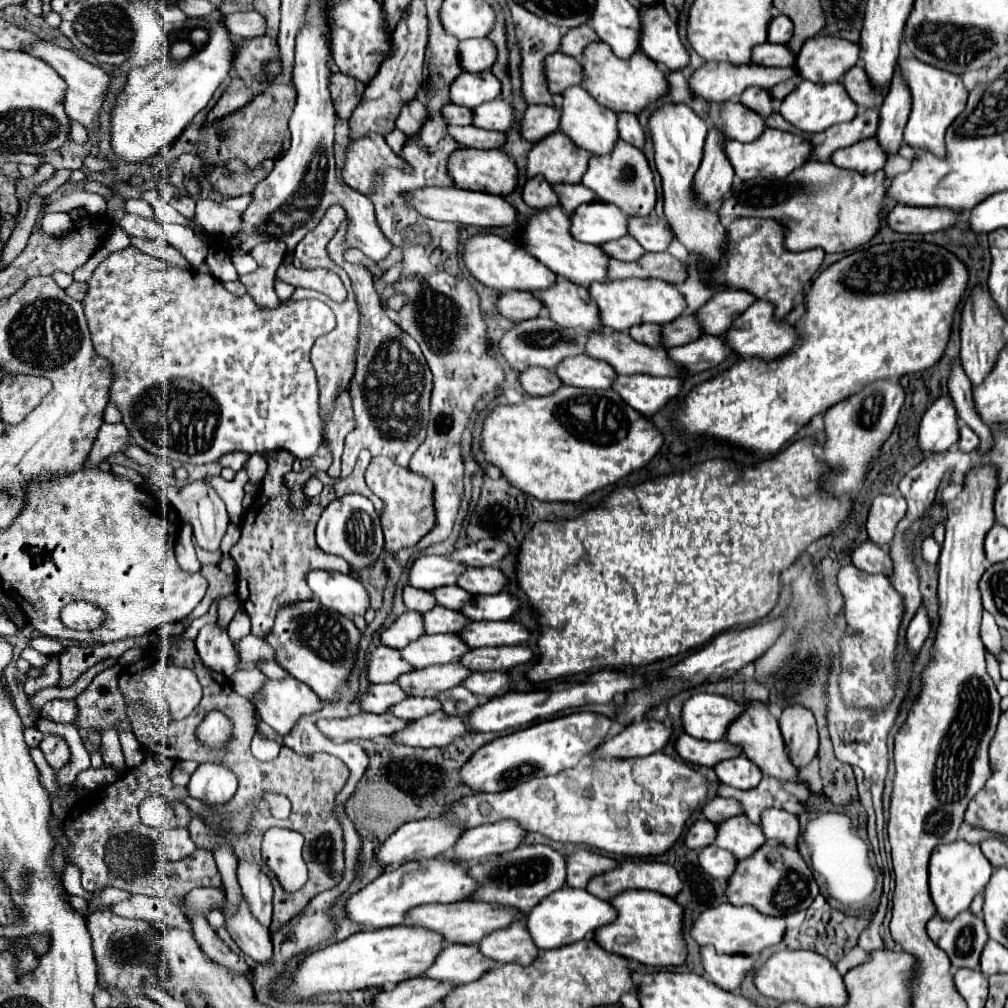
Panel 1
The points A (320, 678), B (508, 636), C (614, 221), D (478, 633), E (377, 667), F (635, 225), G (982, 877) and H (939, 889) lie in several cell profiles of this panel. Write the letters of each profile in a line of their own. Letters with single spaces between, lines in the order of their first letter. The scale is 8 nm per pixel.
A
B D
C
E
F
G H

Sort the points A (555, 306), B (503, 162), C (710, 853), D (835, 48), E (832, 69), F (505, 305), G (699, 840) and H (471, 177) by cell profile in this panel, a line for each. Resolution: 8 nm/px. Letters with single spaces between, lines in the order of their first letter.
A
B H
C
D E
F
G

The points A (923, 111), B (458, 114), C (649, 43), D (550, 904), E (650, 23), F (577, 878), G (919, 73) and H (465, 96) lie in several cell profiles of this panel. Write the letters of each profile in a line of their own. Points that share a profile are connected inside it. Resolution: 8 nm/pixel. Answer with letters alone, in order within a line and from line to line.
A G
B
C E
D
F
H

